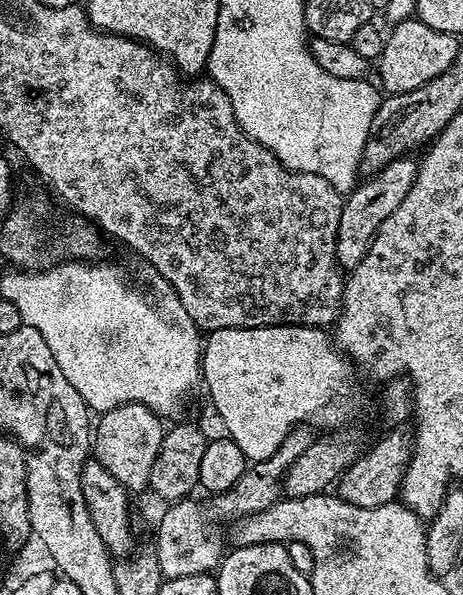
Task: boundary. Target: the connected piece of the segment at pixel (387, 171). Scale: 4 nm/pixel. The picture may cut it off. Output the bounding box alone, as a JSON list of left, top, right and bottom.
[336,155,417,271]

